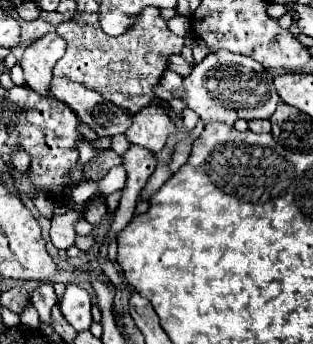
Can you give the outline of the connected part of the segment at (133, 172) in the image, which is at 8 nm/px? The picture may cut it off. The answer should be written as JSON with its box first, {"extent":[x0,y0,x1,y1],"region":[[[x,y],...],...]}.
{"extent":[101,145,157,259],"region":[[[131,145],[129,151],[123,155],[123,165],[127,169],[127,183],[125,183],[123,197],[119,201],[119,209],[115,213],[115,219],[113,219],[113,223],[109,227],[107,239],[101,245],[101,255],[105,259],[109,259],[109,255],[107,255],[109,243],[125,229],[125,225],[133,217],[137,199],[139,199],[139,193],[141,193],[143,185],[147,183],[149,175],[155,171],[157,161],[155,161],[155,155],[151,151],[147,151],[143,147],[137,147],[137,145]]]}

